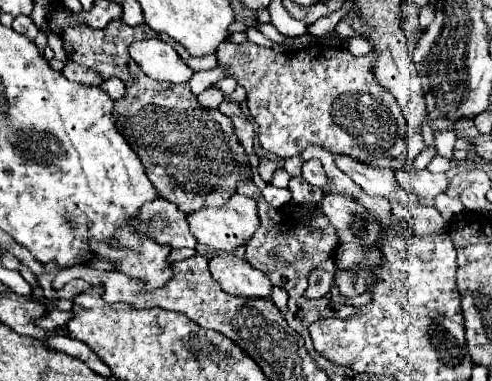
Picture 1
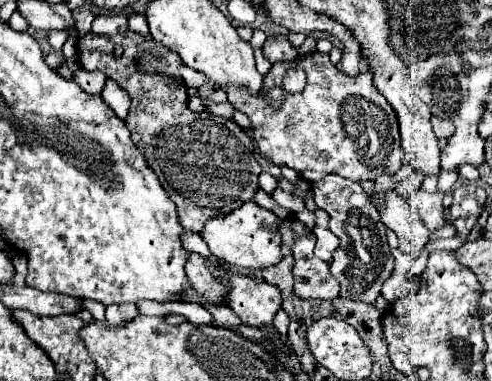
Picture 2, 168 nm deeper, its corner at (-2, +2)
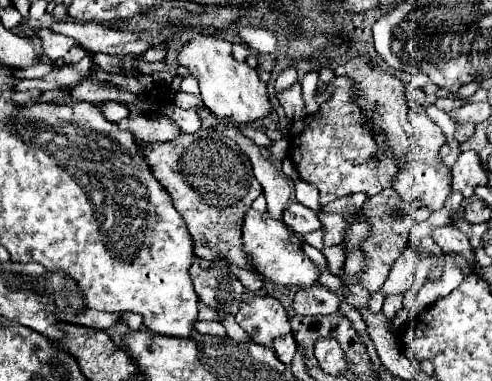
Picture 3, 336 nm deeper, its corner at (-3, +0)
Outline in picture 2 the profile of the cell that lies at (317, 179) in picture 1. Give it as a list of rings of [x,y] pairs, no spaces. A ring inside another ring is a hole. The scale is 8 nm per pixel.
[[[327,175],[319,183],[315,183],[313,199],[317,207],[329,213],[329,229],[339,237],[339,249],[333,253],[331,273],[341,283],[341,297],[373,305],[379,297],[381,285],[391,277],[395,267],[393,255],[387,247],[385,225],[381,223],[379,211],[375,211],[369,195],[359,183],[337,175]]]

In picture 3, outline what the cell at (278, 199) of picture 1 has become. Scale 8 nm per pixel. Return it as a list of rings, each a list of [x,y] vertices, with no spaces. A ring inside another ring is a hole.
[[[290,203],[284,211],[284,223],[288,227],[292,227],[294,231],[298,231],[300,235],[312,233],[316,229],[322,227],[322,223],[316,217],[316,211],[304,207],[302,203]]]

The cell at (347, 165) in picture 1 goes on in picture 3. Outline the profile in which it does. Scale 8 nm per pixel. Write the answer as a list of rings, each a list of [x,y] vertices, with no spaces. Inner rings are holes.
[[[406,247],[402,251],[402,255],[396,259],[396,263],[392,265],[390,269],[390,275],[386,279],[386,283],[382,285],[386,297],[392,295],[392,293],[402,293],[402,291],[408,291],[412,281],[414,281],[414,273],[420,265],[420,251],[414,249],[414,247]]]

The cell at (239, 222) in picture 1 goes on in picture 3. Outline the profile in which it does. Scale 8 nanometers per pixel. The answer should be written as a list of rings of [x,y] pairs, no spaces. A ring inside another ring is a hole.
[[[250,209],[246,213],[244,225],[242,225],[242,247],[244,247],[244,253],[248,255],[254,271],[260,277],[270,279],[276,285],[300,287],[300,285],[312,285],[314,281],[318,281],[318,269],[304,255],[302,241],[296,235],[290,235],[288,227],[282,221],[272,219],[268,213],[260,213],[254,209]]]

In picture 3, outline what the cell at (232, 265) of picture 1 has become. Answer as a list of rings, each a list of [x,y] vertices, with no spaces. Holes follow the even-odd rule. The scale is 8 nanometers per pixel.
[[[254,293],[248,299],[244,299],[236,315],[236,321],[254,343],[266,347],[272,347],[272,341],[276,337],[290,333],[286,309],[276,297],[270,295]]]

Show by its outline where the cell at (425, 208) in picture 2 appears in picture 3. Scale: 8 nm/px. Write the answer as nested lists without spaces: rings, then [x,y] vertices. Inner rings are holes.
[[[456,225],[434,227],[430,235],[432,235],[432,239],[436,241],[436,245],[442,247],[442,251],[448,251],[448,253],[460,253],[460,255],[464,255],[464,259],[466,259],[472,267],[476,265],[472,247],[470,247],[470,243],[468,243],[468,237],[466,237]]]

